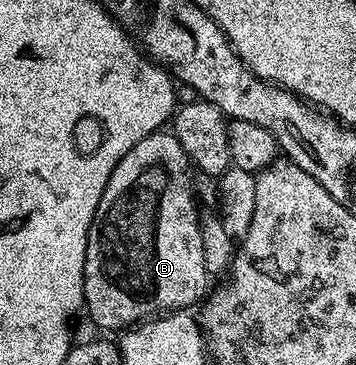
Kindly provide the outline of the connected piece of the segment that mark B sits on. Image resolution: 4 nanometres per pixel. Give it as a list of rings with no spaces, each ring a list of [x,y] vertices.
[[[161,130],[142,138],[110,174],[88,231],[84,263],[84,308],[98,327],[127,330],[161,313],[191,309],[191,304],[199,305],[205,299],[210,277],[202,262],[200,213],[188,168],[190,161],[178,138]]]

